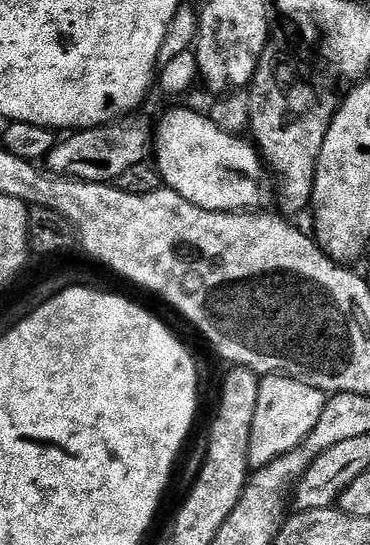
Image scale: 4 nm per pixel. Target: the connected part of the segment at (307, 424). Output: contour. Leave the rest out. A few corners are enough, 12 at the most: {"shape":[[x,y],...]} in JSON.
{"shape":[[284,373],[258,382],[251,470],[297,449],[320,423],[322,390]]}

